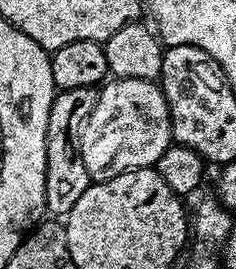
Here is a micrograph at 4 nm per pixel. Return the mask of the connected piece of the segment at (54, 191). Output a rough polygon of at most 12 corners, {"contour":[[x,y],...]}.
{"contour":[[96,88],[57,91],[46,130],[45,209],[67,217],[89,186],[78,120]]}

